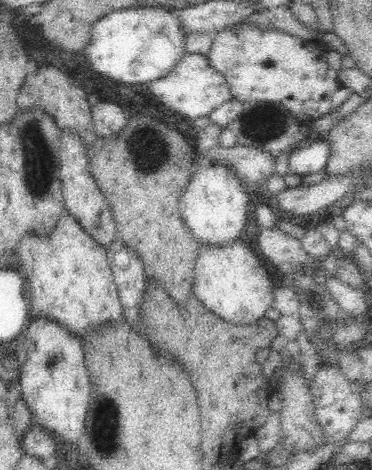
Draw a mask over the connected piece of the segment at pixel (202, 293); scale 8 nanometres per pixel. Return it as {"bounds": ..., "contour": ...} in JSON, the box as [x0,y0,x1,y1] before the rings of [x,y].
{"bounds":[192,241,275,326],"contour":[[[240,241],[226,246],[199,246],[192,289],[195,299],[216,318],[232,326],[252,326],[264,318],[273,301],[275,287],[264,267],[264,257],[256,255]]]}

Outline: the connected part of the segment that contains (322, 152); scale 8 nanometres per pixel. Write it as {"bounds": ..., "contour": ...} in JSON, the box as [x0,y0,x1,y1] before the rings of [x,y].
{"bounds":[288,139,329,177],"contour":[[[311,139],[288,155],[288,173],[304,177],[314,172],[320,172],[328,158],[329,148],[327,142]]]}

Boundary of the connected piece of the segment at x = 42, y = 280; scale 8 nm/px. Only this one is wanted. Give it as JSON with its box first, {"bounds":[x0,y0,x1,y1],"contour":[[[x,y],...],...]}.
{"bounds":[20,210,124,338],"contour":[[[64,210],[60,216],[58,226],[46,237],[28,237],[26,244],[20,246],[22,254],[22,265],[24,276],[31,287],[31,303],[29,304],[30,316],[43,318],[55,322],[58,326],[65,328],[70,334],[77,338],[86,338],[96,328],[102,326],[114,326],[124,317],[124,311],[119,299],[110,263],[107,261],[107,249],[92,241],[92,237],[84,233],[82,227]]]}

